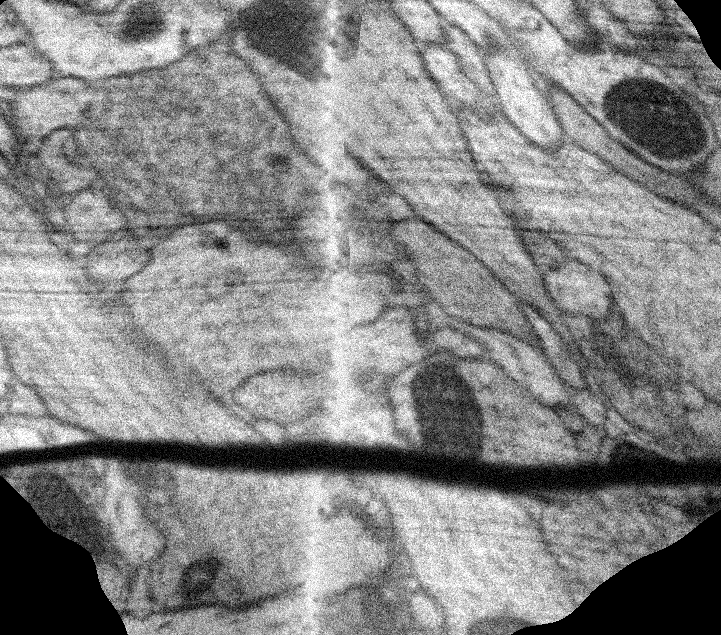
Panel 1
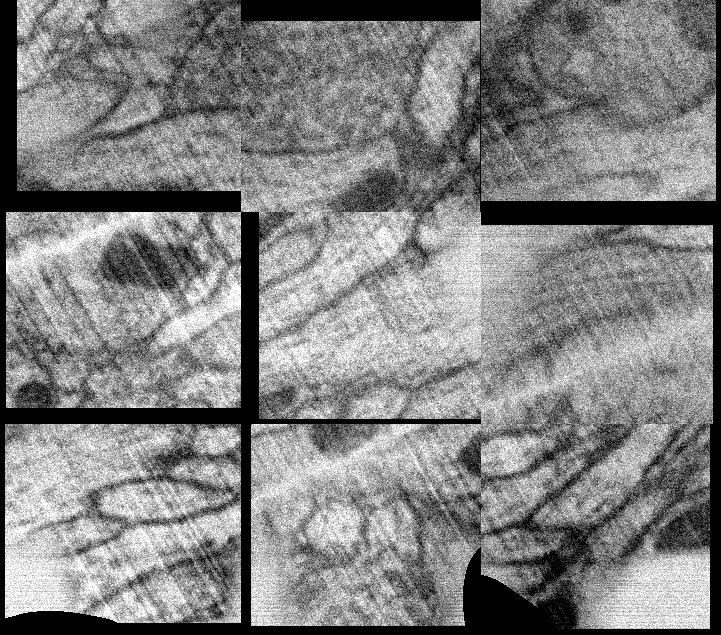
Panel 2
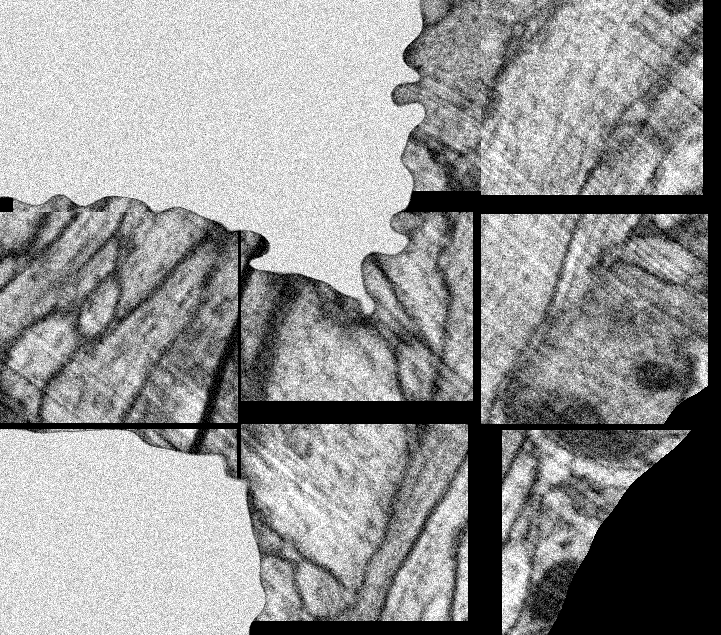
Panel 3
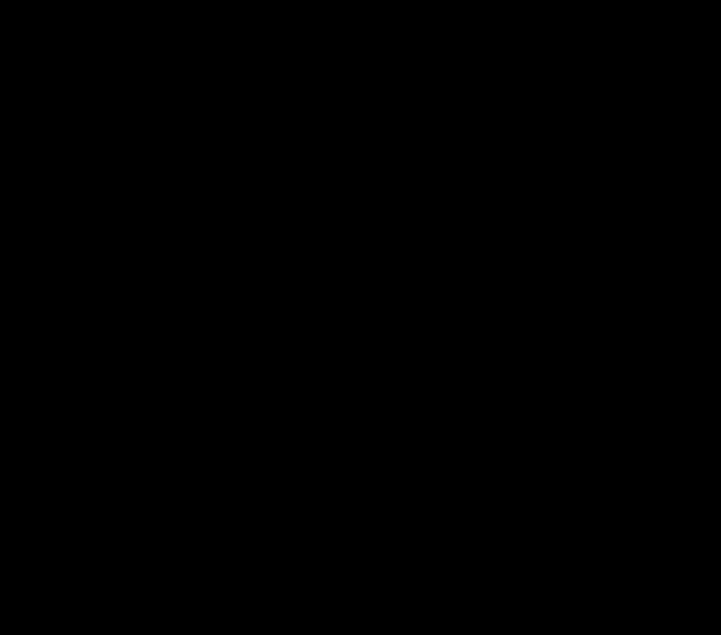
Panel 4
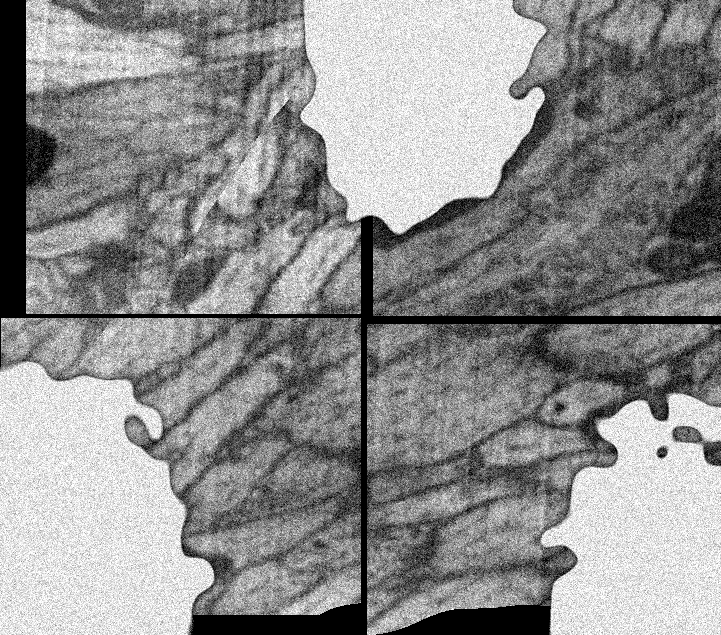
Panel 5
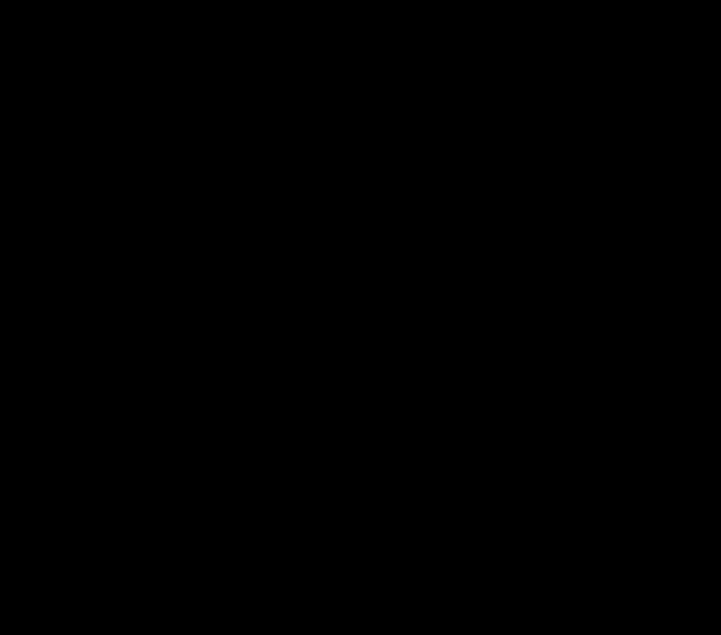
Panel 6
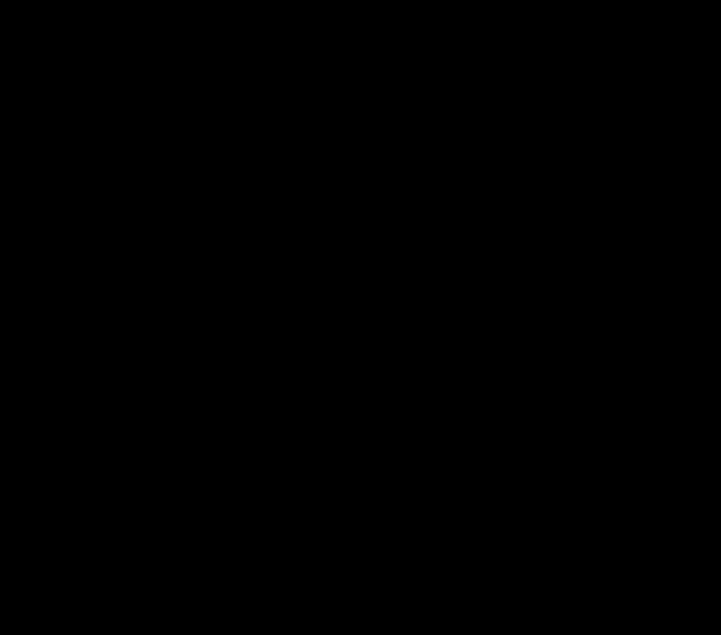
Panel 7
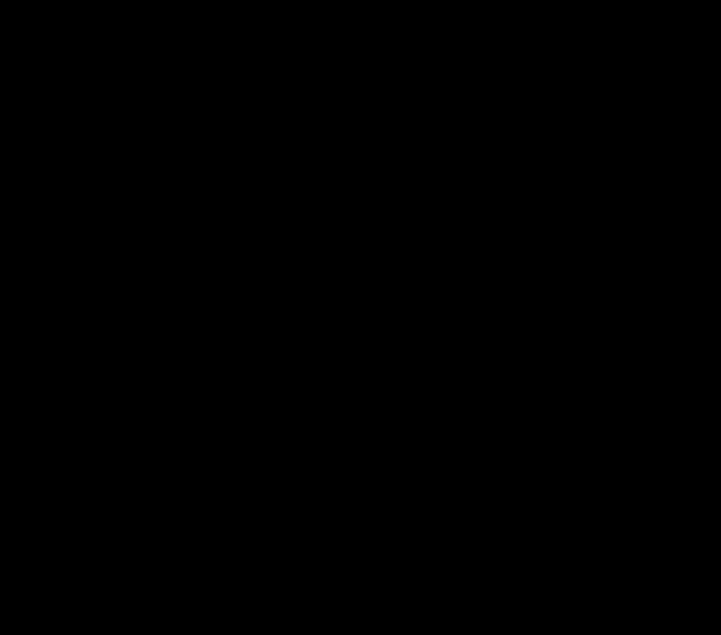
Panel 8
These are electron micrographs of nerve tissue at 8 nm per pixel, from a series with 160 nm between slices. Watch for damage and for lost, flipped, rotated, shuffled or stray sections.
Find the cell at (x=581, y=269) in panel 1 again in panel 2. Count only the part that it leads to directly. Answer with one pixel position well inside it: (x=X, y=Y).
(x=441, y=223)

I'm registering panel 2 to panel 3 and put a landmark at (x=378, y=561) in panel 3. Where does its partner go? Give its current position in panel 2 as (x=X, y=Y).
(x=684, y=265)

